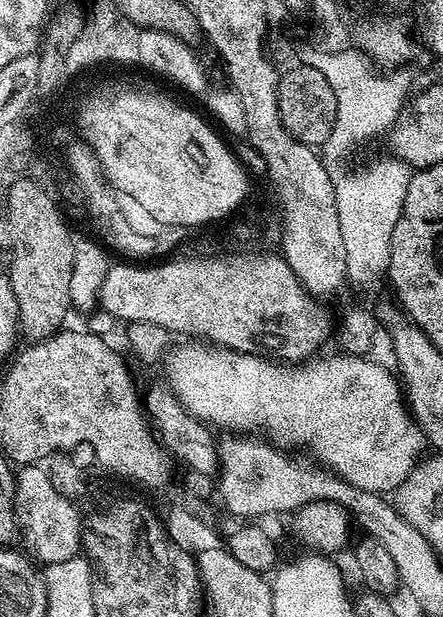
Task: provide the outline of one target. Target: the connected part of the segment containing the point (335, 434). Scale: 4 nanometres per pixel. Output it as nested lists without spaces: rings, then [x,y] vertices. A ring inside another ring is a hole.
[[[197,339],[181,344],[185,345],[178,349],[176,346],[164,362],[165,377],[169,380],[165,381],[182,407],[200,422],[213,427],[218,425],[225,429],[221,431],[236,431],[241,435],[256,434],[253,432],[258,429],[266,433],[270,437],[268,440],[277,447],[302,445],[322,461],[320,464],[331,471],[332,476],[340,477],[356,489],[382,495],[396,491],[426,452],[425,435],[409,412],[398,378],[372,359],[338,355],[318,356],[304,363],[278,363],[264,355],[237,353]]]

